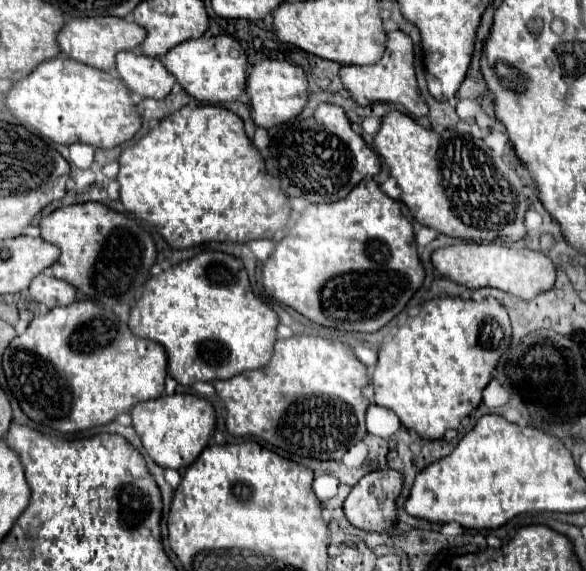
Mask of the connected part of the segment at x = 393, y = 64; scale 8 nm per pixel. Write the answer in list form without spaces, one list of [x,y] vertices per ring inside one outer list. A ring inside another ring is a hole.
[[[398,30],[386,32],[386,52],[380,62],[370,66],[342,66],[340,68],[340,80],[344,88],[350,92],[350,98],[358,106],[368,106],[372,102],[388,102],[388,104],[400,104],[406,108],[406,112],[412,118],[420,118],[428,112],[428,106],[418,98],[416,88],[416,76],[414,76],[414,50],[412,40]]]

